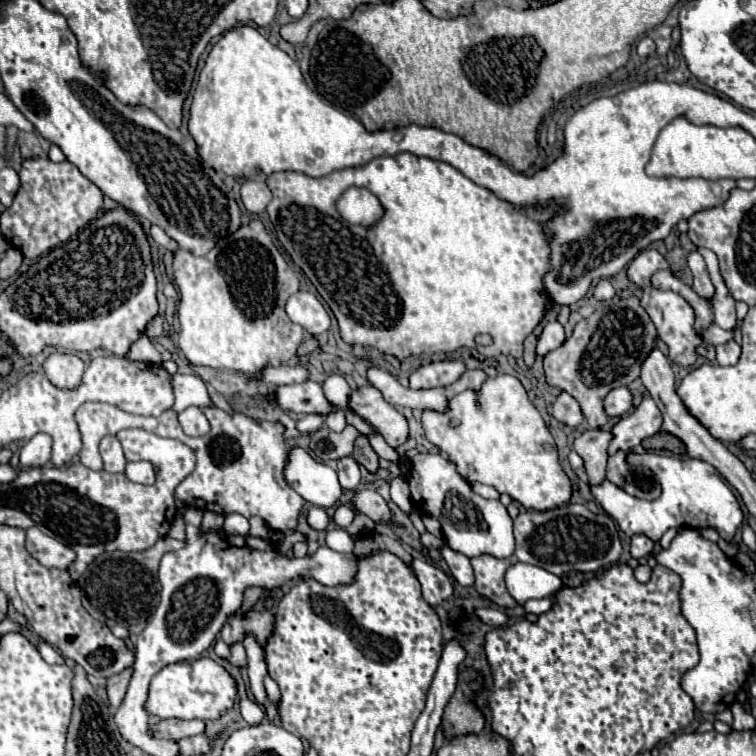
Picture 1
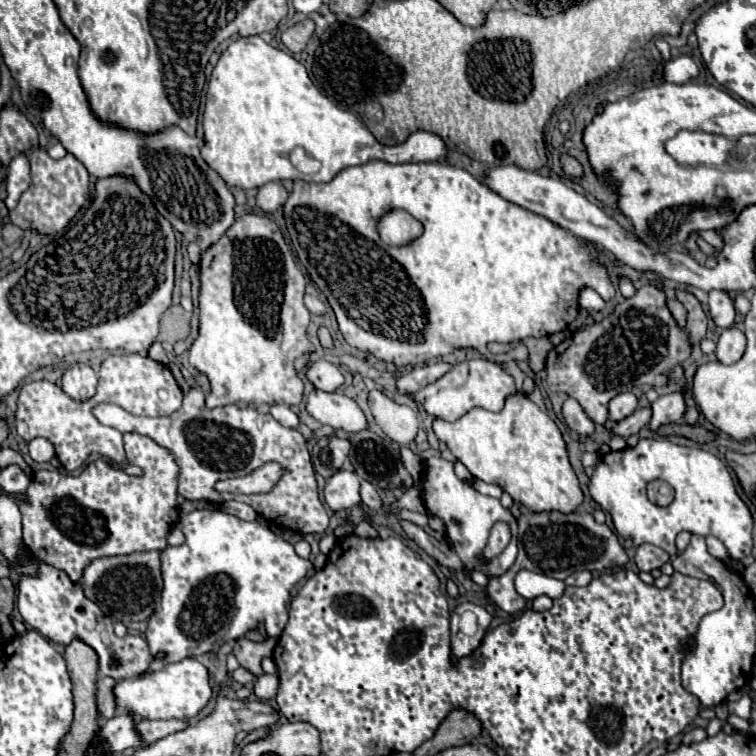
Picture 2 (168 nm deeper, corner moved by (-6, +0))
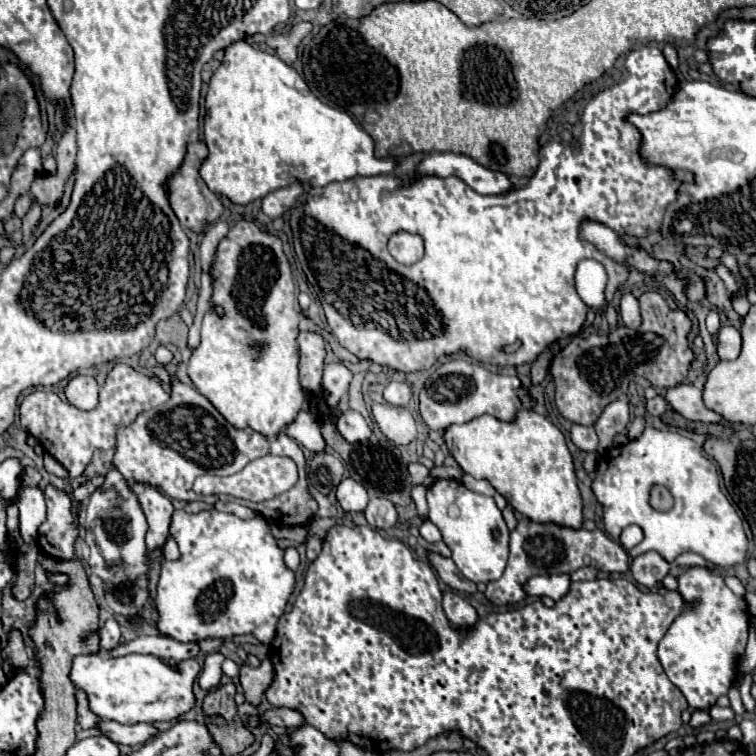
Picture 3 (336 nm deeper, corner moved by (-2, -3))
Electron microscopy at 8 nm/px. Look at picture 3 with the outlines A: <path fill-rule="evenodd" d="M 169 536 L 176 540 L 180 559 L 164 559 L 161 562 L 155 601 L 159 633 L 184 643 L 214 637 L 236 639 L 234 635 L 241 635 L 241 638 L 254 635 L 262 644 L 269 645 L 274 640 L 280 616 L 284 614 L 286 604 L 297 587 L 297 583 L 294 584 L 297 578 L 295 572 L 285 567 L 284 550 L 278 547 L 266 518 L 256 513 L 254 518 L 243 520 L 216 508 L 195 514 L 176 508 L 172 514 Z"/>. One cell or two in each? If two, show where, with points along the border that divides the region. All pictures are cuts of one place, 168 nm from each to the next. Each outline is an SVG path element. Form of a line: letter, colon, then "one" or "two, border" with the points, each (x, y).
A: one

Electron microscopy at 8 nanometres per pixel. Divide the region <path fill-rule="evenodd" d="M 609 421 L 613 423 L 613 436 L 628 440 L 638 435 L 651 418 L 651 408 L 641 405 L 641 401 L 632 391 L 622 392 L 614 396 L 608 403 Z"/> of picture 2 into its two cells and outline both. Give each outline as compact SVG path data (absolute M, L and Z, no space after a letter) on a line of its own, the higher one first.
M632 391L617 394L608 403L609 421L615 423L624 420L624 418L633 414L640 405L641 401Z
M640 405L639 408L630 416L613 423L613 436L620 436L624 440L628 440L633 435L638 435L644 426L648 425L651 418L651 408L647 405Z

